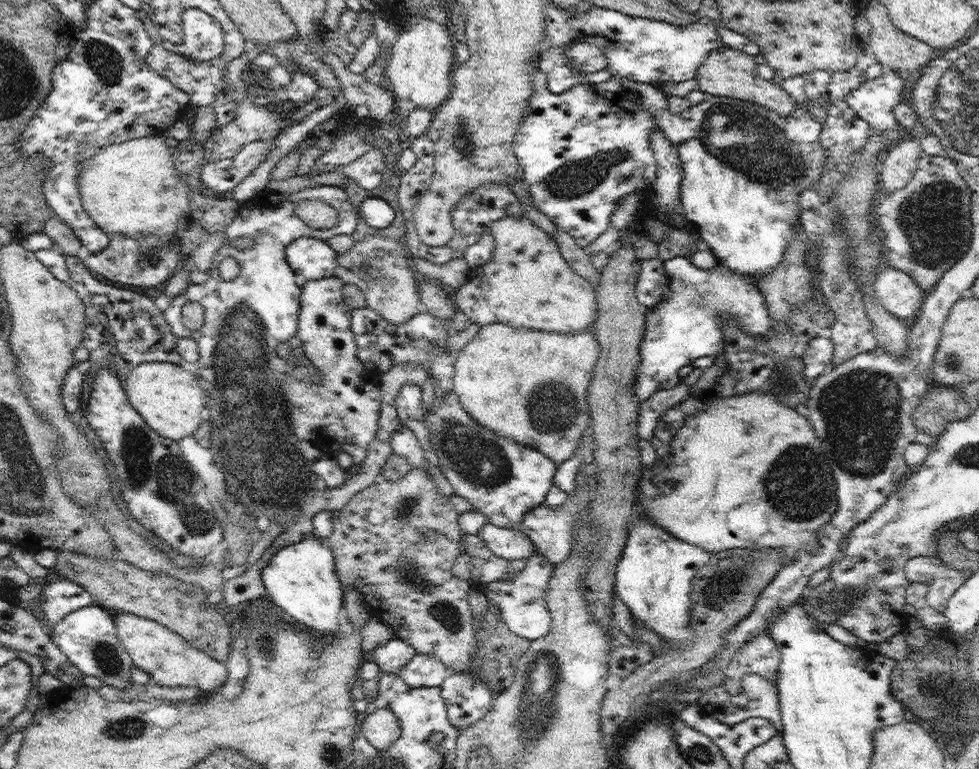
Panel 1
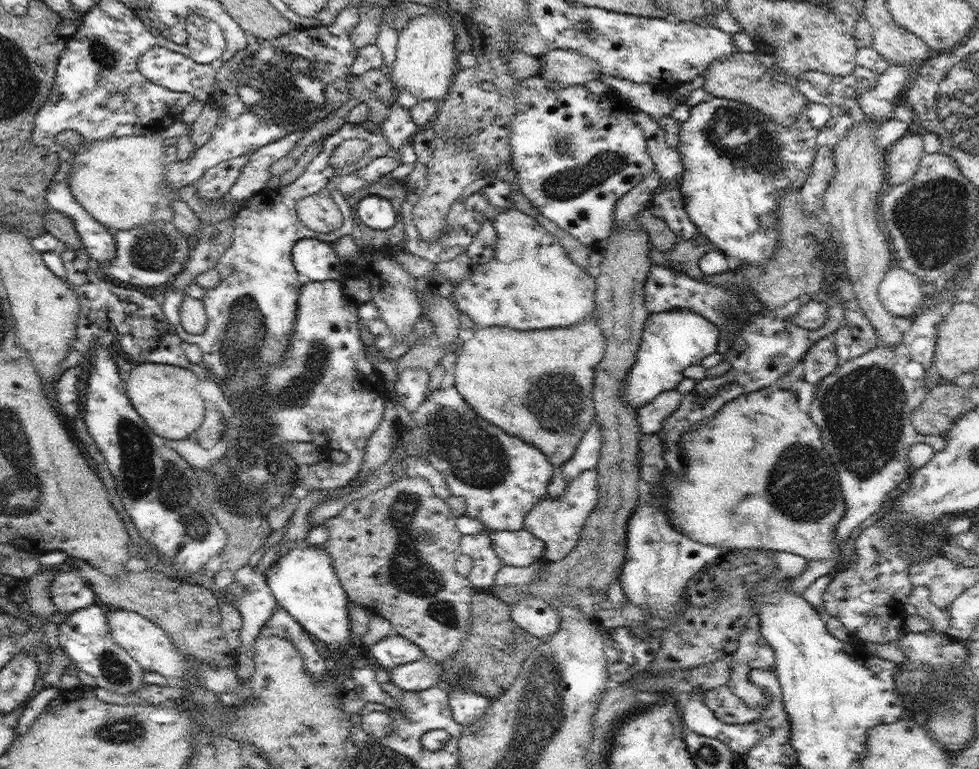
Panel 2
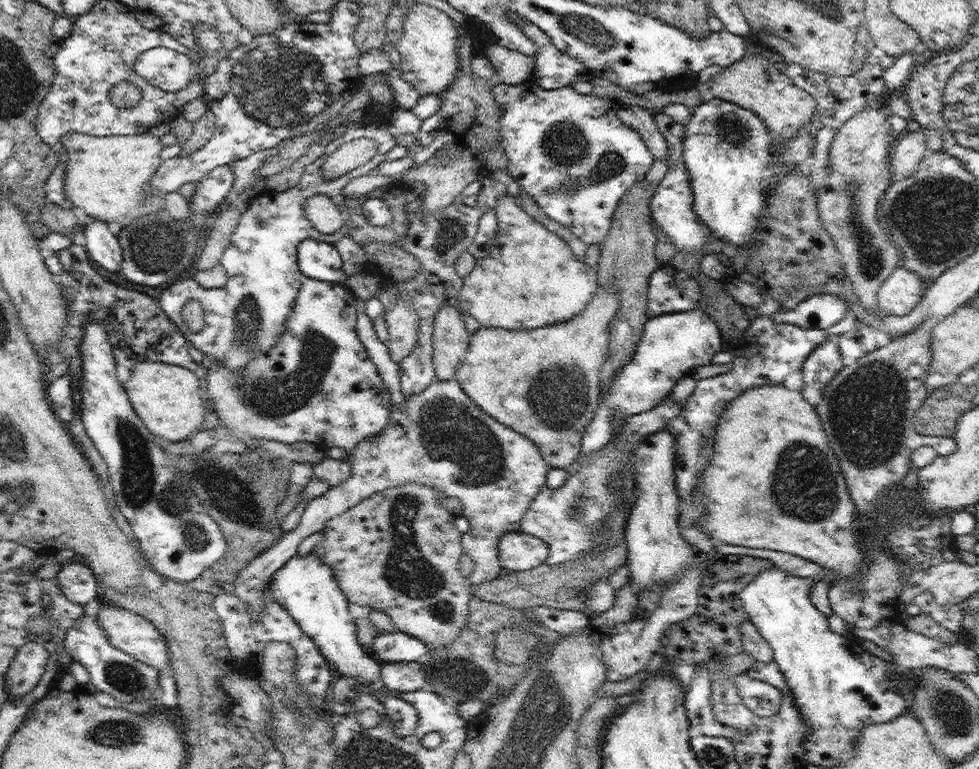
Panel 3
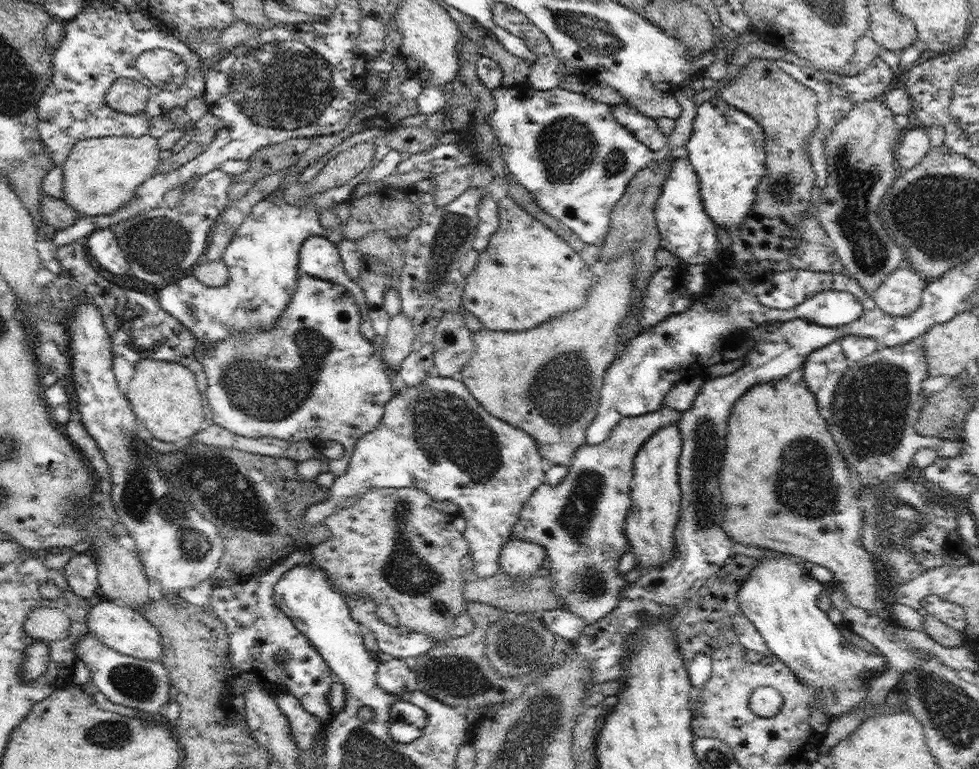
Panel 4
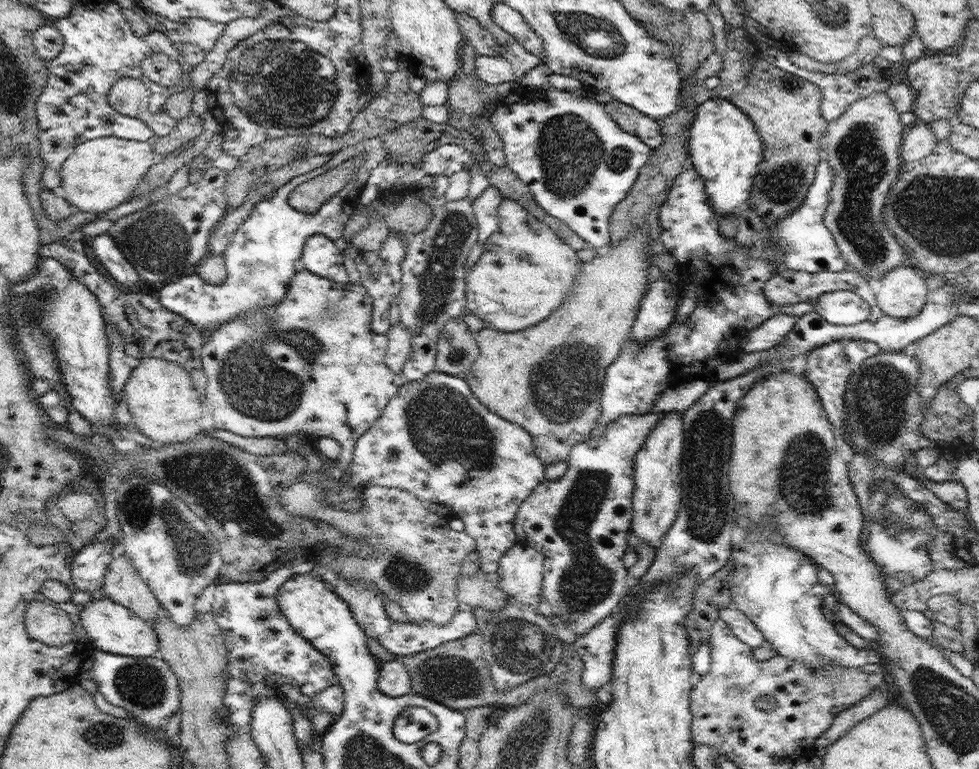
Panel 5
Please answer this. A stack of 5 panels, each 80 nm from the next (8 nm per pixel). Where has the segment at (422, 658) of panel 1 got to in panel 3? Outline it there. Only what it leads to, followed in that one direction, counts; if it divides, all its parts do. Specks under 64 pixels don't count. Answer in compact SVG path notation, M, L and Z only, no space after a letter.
M418 661L383 663L380 673L384 685L392 691L407 693L427 687L423 664Z

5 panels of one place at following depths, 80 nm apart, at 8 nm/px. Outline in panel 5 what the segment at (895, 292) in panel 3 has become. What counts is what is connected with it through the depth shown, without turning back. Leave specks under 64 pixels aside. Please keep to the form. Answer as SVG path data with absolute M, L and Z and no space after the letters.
M909 262L892 268L877 281L873 293L884 314L908 318L920 314L929 291L929 283Z

